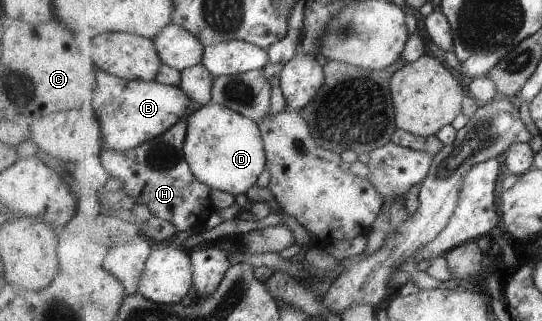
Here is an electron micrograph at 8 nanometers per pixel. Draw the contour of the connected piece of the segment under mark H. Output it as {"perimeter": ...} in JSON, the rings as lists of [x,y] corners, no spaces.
{"perimeter":[[[189,115],[161,137],[153,138],[133,150],[103,150],[99,155],[111,177],[122,180],[124,192],[137,198],[137,204],[147,207],[153,216],[171,222],[178,232],[203,229],[207,218],[215,212],[210,200],[212,189],[193,175],[184,154],[185,138],[188,135],[187,118]]]}

